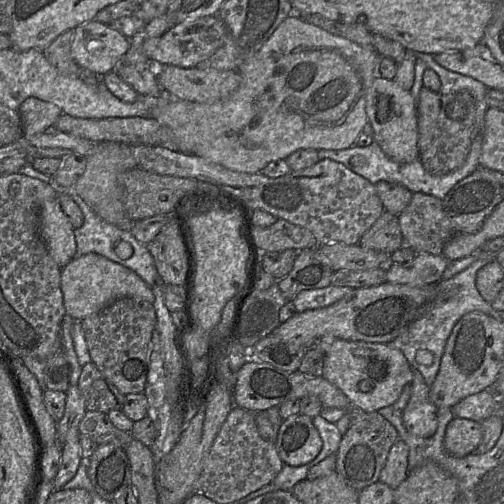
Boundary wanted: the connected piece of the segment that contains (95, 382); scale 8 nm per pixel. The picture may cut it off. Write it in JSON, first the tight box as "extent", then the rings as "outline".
{"extent":[79,362,125,413],"outline":[[[90,362],[83,366],[79,388],[85,399],[87,411],[109,413],[111,410],[122,410],[125,402],[123,395],[109,379]]]}

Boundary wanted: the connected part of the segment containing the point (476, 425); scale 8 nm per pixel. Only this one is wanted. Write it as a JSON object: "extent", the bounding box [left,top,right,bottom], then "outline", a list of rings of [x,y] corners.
{"extent":[444,418,483,457],"outline":[[[453,418],[447,425],[444,446],[456,457],[474,453],[483,436],[481,422],[465,418]]]}

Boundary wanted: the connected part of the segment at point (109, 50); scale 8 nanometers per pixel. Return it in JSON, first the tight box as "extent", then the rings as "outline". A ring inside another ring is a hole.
{"extent":[71,19,130,76],"outline":[[[93,19],[74,29],[71,56],[81,70],[102,76],[115,70],[130,44],[121,32]]]}

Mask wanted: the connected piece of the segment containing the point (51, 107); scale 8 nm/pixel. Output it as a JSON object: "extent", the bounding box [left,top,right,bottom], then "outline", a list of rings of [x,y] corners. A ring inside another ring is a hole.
{"extent":[18,97,62,138],"outline":[[[36,97],[26,98],[18,108],[22,132],[26,138],[43,133],[54,125],[62,110],[55,104]]]}

